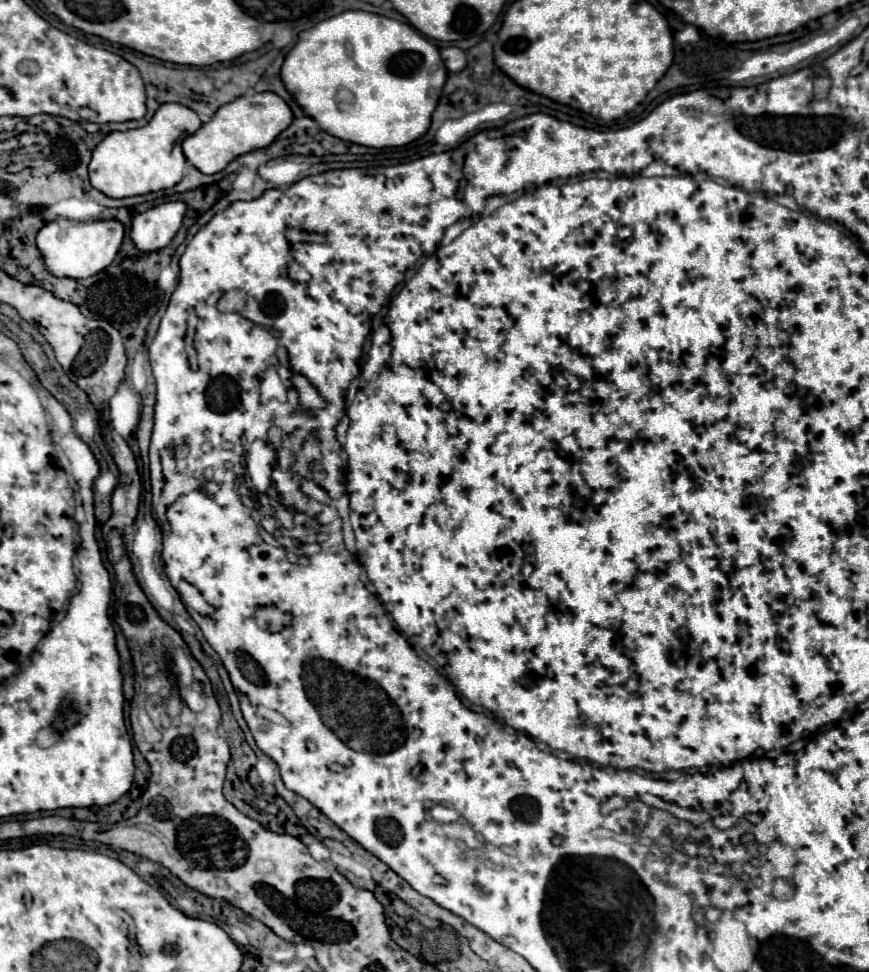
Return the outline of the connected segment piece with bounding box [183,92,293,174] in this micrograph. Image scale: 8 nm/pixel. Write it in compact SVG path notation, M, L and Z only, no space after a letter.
M275 92L239 96L233 102L219 106L209 122L183 140L183 154L203 174L215 174L237 156L269 146L291 122L293 114L289 106Z

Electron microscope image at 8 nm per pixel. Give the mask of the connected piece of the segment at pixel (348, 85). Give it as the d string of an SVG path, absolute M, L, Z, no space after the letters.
M345 10L299 32L297 44L283 60L281 80L299 106L331 136L371 148L393 148L405 146L427 132L431 114L447 80L447 70L439 50L413 26L373 12Z

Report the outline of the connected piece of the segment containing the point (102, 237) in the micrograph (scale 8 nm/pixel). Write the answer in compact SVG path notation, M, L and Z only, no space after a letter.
M55 220L45 224L37 234L37 248L45 270L57 278L89 278L107 268L123 242L123 224L117 220Z

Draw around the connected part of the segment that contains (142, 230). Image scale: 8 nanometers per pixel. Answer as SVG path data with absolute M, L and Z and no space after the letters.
M165 202L133 216L129 236L137 250L155 252L165 248L181 228L185 210L183 202Z

